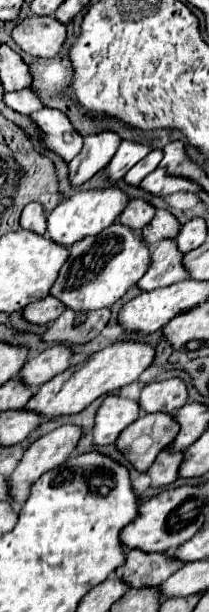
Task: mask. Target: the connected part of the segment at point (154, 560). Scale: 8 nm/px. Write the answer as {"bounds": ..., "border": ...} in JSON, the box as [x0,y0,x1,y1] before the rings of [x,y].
{"bounds":[116,551,178,589],"border":[[[126,551],[126,561],[116,569],[116,577],[124,581],[132,589],[156,587],[166,577],[170,577],[178,567],[176,561],[170,561],[166,553],[142,553],[142,551]]]}

